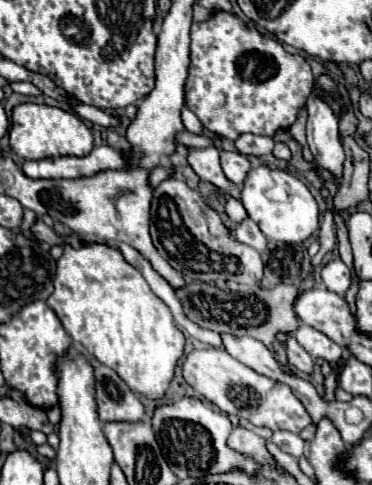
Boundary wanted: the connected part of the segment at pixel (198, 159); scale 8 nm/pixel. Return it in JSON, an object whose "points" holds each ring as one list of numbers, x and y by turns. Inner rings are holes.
{"points":[[206,147,206,149,190,149,188,151,188,163,196,171,196,175,202,181,210,181,216,185,220,191,224,191,228,197,240,199,240,189,230,183,222,171,220,165,220,155,216,147]]}

